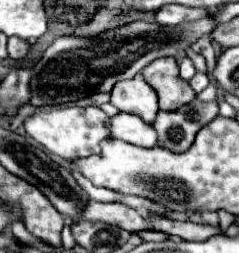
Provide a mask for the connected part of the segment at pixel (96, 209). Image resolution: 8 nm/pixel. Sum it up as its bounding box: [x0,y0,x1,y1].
[81,202,149,232]

